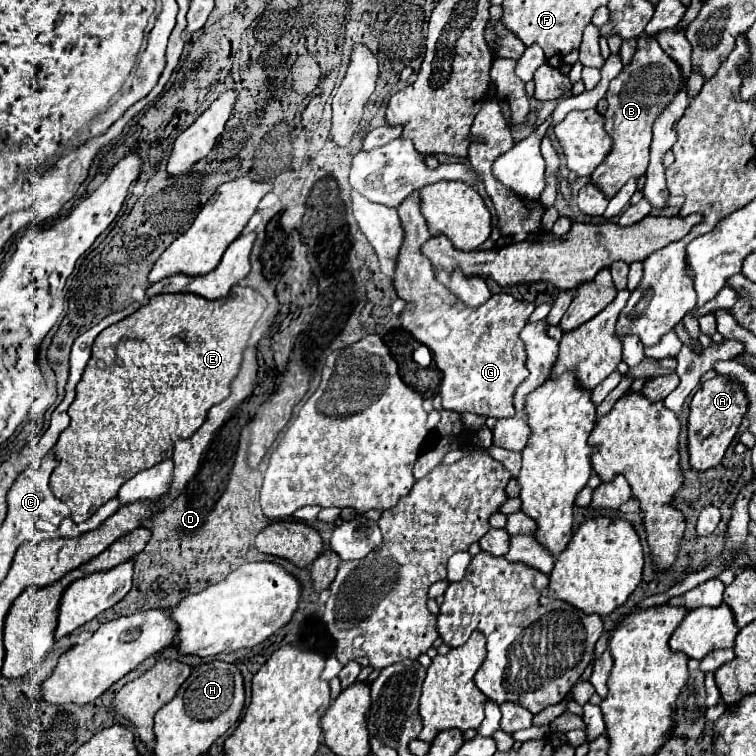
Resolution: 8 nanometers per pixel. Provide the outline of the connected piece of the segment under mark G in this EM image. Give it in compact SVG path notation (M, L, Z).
M417 192L409 194L401 202L397 212L399 212L403 232L405 232L405 238L403 238L403 244L399 250L399 258L395 262L395 276L393 276L393 286L395 286L397 296L407 302L407 306L399 314L401 328L405 332L409 332L417 342L425 344L431 350L433 362L443 372L443 380L441 380L443 406L447 410L455 410L459 414L471 412L477 416L495 416L495 418L515 416L517 412L513 408L511 398L513 398L515 386L519 386L519 382L523 382L527 378L527 366L525 366L527 354L525 354L525 346L519 338L519 332L527 324L529 314L535 310L535 304L517 300L511 294L491 294L489 302L481 304L479 308L465 306L453 292L449 292L443 284L439 284L435 280L431 260L421 254L421 246L431 238L431 234L427 230L427 222L423 222L421 210L419 210L419 194Z

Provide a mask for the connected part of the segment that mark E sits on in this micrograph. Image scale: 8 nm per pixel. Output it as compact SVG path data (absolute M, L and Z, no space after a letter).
M233 286L231 292L225 296L225 298L219 298L219 300L205 300L205 298L199 298L199 296L193 296L193 294L157 294L149 300L147 306L139 308L135 314L123 318L121 322L105 328L99 338L95 340L95 346L93 346L93 354L91 354L91 360L87 362L87 368L85 368L85 374L81 378L81 382L77 384L77 396L75 396L75 402L69 406L69 416L71 416L71 424L69 428L59 436L53 452L55 452L55 458L59 460L57 468L53 470L51 474L51 490L53 494L65 502L71 510L69 518L73 522L85 522L91 514L97 512L99 506L103 506L105 502L109 502L111 498L115 498L117 490L129 480L133 478L137 472L141 470L147 470L167 458L171 458L171 452L173 452L173 444L175 440L185 440L189 436L195 434L195 430L205 422L205 416L209 412L211 406L223 402L227 396L229 396L229 386L233 382L233 378L237 376L239 368L241 368L241 356L243 356L243 350L247 346L247 340L249 340L249 334L255 326L255 322L259 320L259 316L263 314L267 302L265 298L251 290L251 288L243 288L243 286Z

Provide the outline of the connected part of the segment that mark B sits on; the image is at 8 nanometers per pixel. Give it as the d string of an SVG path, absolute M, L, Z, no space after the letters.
M639 36L637 52L631 58L631 64L621 70L621 74L611 80L605 100L609 108L605 112L605 132L611 136L613 146L607 158L593 170L591 184L595 184L607 198L613 198L625 182L639 178L649 164L649 146L651 146L651 126L659 116L659 110L667 106L667 100L675 96L681 86L681 72L655 38Z

